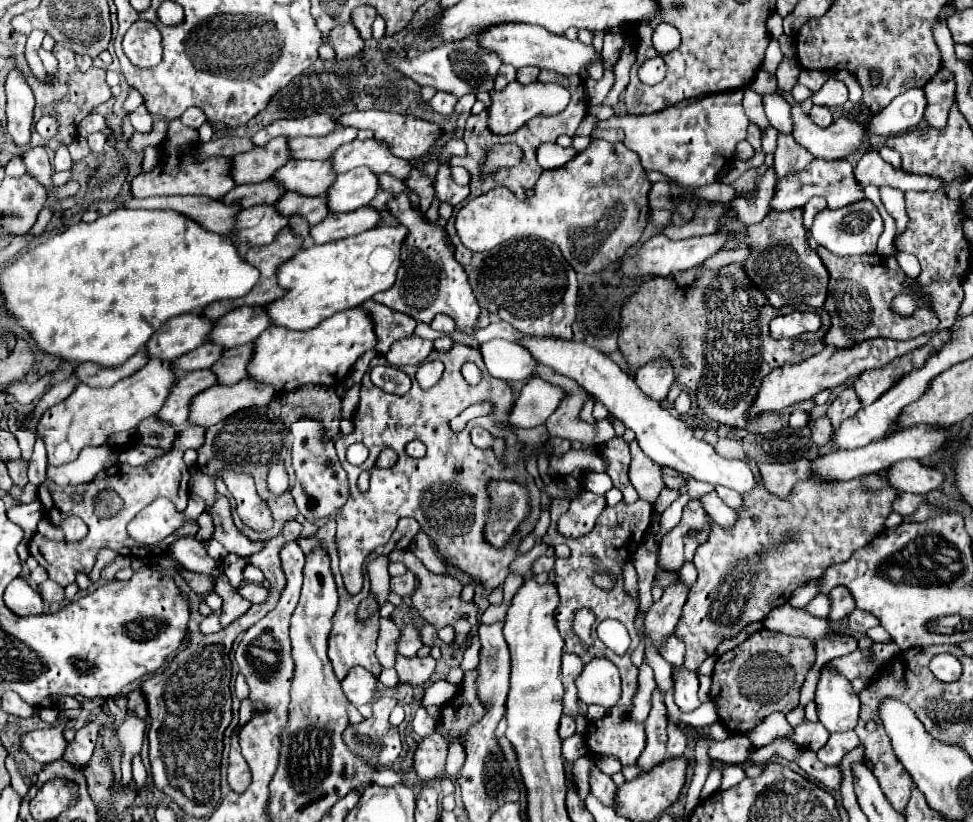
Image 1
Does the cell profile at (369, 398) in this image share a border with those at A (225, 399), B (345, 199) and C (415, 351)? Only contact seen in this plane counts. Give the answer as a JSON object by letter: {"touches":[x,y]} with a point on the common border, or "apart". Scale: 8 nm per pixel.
{"A":"apart","B":"apart","C":{"touches":[409,364]}}

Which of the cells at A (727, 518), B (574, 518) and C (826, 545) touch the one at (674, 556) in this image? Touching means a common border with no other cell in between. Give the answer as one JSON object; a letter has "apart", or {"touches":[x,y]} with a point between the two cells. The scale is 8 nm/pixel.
{"A":{"touches":[705,508]},"B":"apart","C":{"touches":[705,542]}}

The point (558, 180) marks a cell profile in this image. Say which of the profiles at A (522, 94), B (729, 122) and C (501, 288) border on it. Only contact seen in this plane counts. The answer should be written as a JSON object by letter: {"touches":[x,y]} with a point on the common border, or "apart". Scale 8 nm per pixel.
{"A":"apart","B":{"touches":[635,153]},"C":{"touches":[520,236]}}

